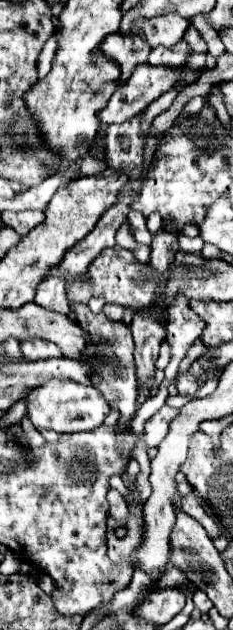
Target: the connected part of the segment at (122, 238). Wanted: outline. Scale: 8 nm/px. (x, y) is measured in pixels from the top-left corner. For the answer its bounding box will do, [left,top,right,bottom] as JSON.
[117,221,139,251]

